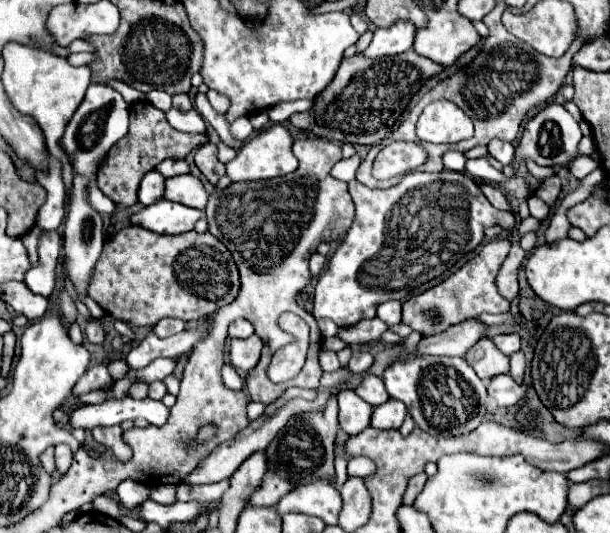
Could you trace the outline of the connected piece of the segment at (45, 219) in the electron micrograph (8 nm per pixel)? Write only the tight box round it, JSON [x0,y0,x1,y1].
[36,156,66,230]

